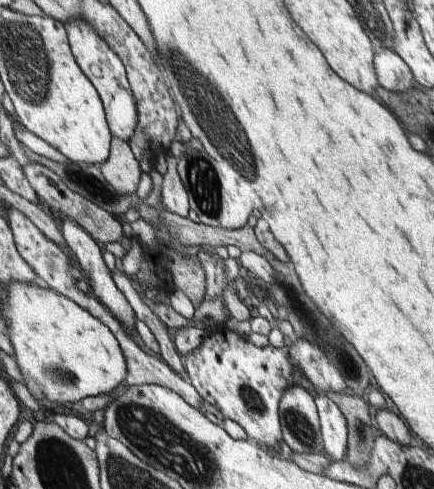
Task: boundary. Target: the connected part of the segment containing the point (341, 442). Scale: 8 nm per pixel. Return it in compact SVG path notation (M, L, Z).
M316 394L314 402L316 403L319 416L324 455L331 460L344 460L349 431L346 417L344 417L338 405L324 394Z

